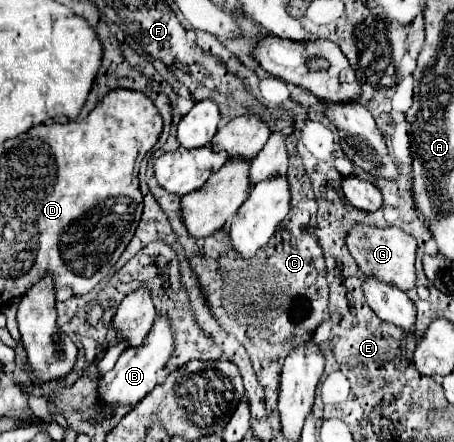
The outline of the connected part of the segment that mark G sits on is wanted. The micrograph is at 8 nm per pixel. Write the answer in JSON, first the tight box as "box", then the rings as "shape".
{"box":[346,225,416,291],"shape":[[[358,225],[346,237],[346,245],[364,275],[370,275],[382,283],[394,285],[400,291],[410,291],[416,285],[416,273],[414,273],[416,239],[404,233],[402,229],[396,229],[396,227],[380,229],[374,225]]]}

